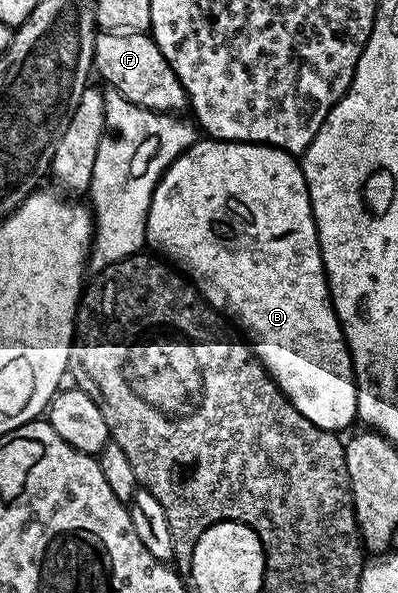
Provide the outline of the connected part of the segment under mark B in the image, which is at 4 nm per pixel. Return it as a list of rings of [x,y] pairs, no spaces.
[[[202,139],[191,145],[166,168],[165,175],[154,188],[146,220],[146,245],[154,248],[155,250],[151,250],[155,254],[161,255],[171,266],[176,267],[178,272],[197,289],[198,296],[206,304],[225,315],[231,322],[242,321],[243,327],[250,329],[255,341],[252,345],[255,357],[261,361],[262,366],[269,373],[270,378],[277,383],[283,395],[290,400],[292,407],[296,407],[296,411],[304,415],[304,419],[308,419],[321,429],[335,431],[343,431],[342,429],[348,428],[350,424],[355,424],[358,416],[358,389],[354,386],[354,366],[350,363],[350,349],[346,346],[345,335],[342,334],[338,312],[334,310],[334,304],[330,302],[330,285],[326,281],[326,268],[322,262],[318,228],[314,222],[314,204],[310,201],[310,189],[302,174],[301,164],[291,154],[284,149],[276,149],[273,145],[237,141]]]

